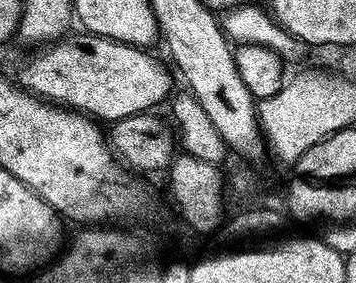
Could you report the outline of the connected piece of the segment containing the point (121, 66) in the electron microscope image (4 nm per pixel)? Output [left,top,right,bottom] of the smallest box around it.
[17,35,175,121]

